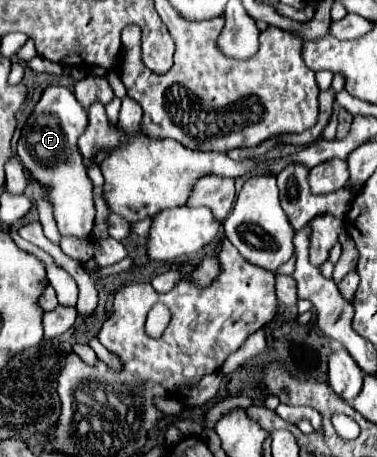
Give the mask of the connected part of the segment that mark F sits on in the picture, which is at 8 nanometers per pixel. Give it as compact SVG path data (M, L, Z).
M48 86L22 128L18 158L30 176L48 190L48 202L52 204L58 230L66 236L90 240L96 218L94 186L86 174L86 162L82 154L78 154L78 138L82 136L82 130L86 130L86 122L86 110L68 88Z

